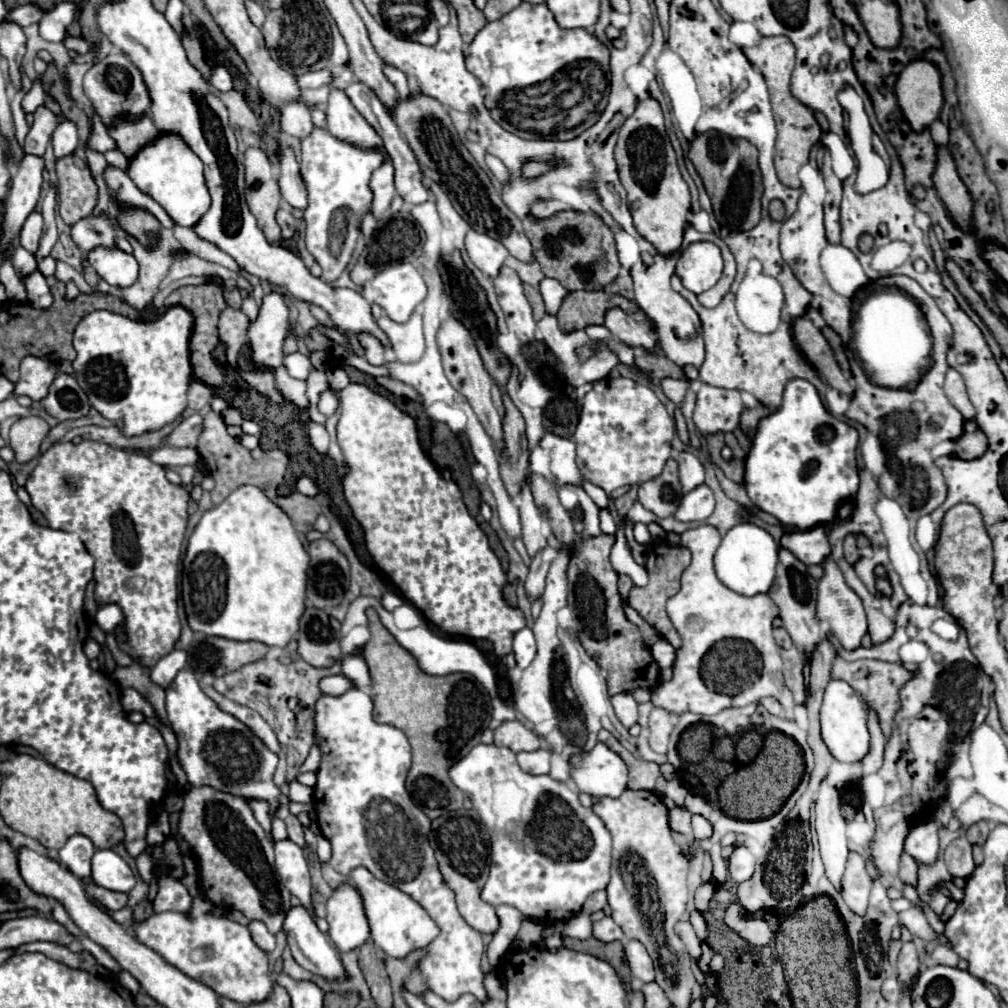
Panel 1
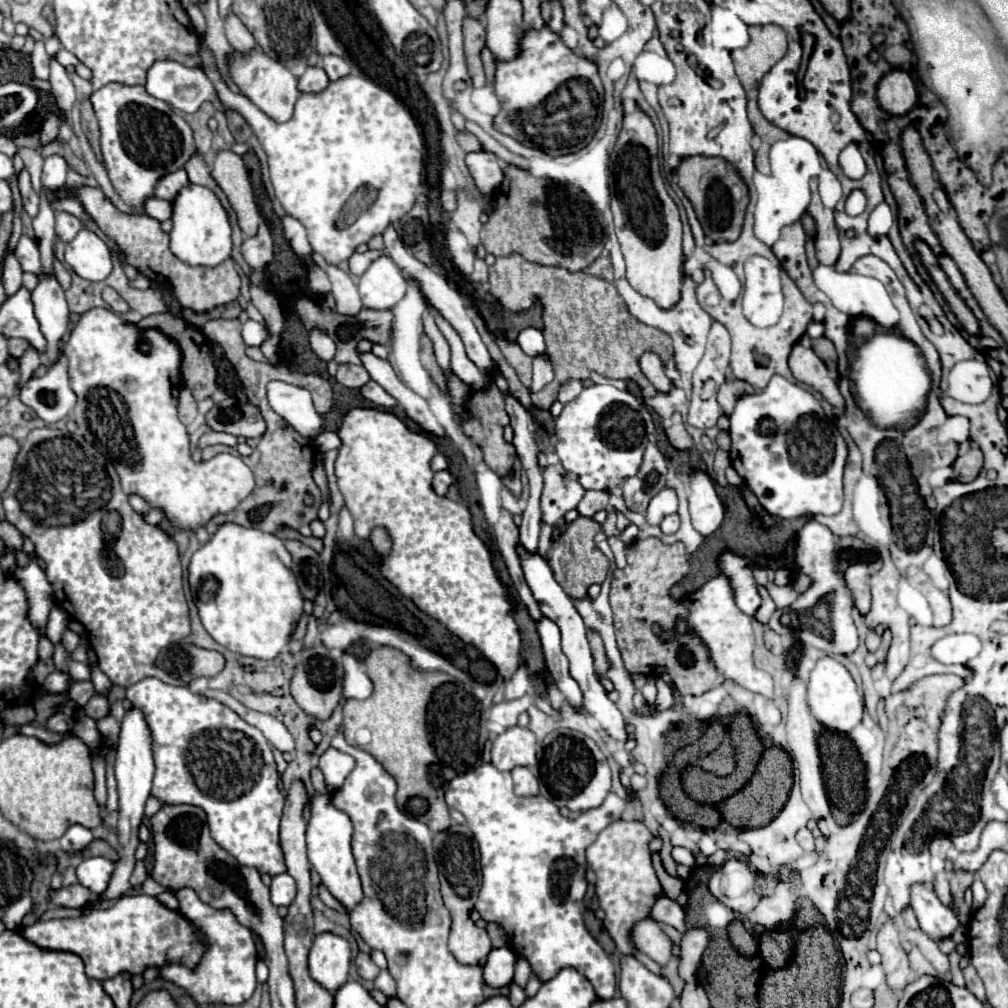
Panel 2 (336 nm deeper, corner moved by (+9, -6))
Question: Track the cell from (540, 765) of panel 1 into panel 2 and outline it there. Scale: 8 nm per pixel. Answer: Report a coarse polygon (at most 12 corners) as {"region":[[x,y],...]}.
{"region":[[514,768],[514,792],[536,796],[538,780],[528,768]]}

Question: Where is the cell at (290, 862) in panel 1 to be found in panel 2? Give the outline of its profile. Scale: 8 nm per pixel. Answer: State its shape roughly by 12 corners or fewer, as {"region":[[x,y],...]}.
{"region":[[290,874],[272,878],[274,906],[290,906],[296,898],[296,882]]}

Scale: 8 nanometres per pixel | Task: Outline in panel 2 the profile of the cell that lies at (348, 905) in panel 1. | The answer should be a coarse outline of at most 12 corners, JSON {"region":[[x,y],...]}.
{"region":[[314,938],[310,976],[330,994],[348,982],[350,944]]}

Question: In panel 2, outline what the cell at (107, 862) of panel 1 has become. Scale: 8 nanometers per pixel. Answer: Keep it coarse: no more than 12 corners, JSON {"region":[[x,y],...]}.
{"region":[[84,858],[76,868],[78,882],[94,894],[106,890],[114,862]]}

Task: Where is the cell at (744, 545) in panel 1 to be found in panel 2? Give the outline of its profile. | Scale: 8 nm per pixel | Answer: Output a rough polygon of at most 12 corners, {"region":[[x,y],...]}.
{"region":[[732,552],[720,556],[730,576],[738,608],[754,616],[760,594],[748,558]]}

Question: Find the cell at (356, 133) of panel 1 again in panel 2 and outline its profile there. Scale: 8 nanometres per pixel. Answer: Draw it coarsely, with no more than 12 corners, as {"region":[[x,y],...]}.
{"region":[[308,66],[298,78],[302,92],[320,92],[328,86],[320,66]]}

